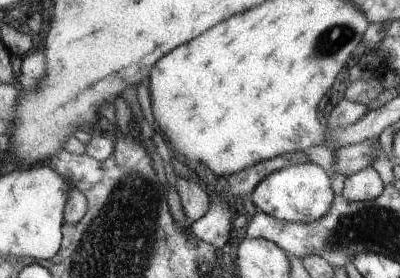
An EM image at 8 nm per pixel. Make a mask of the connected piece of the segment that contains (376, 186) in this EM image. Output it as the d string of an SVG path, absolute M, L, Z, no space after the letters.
M374 167L364 168L344 181L342 196L352 201L370 201L384 192L384 179Z

